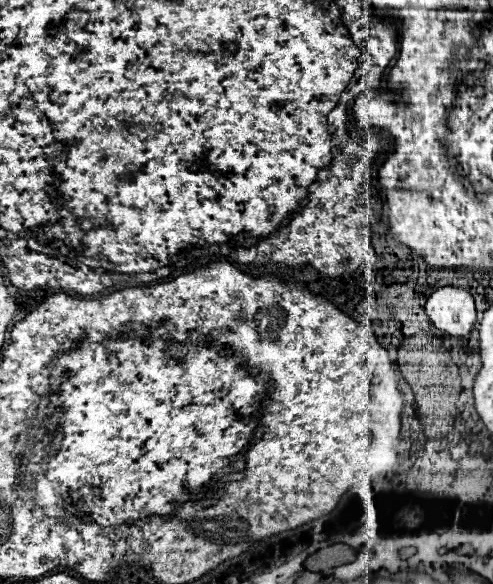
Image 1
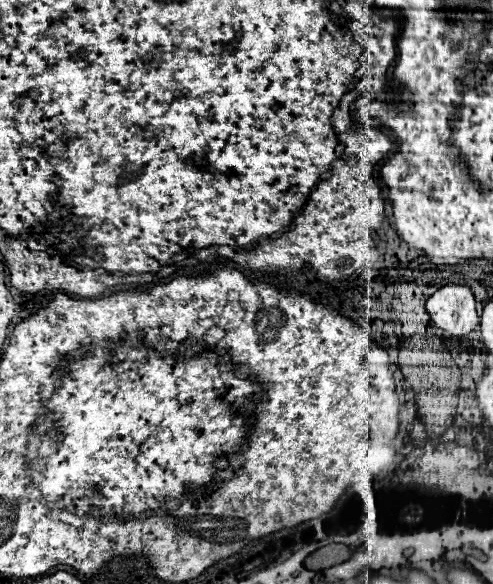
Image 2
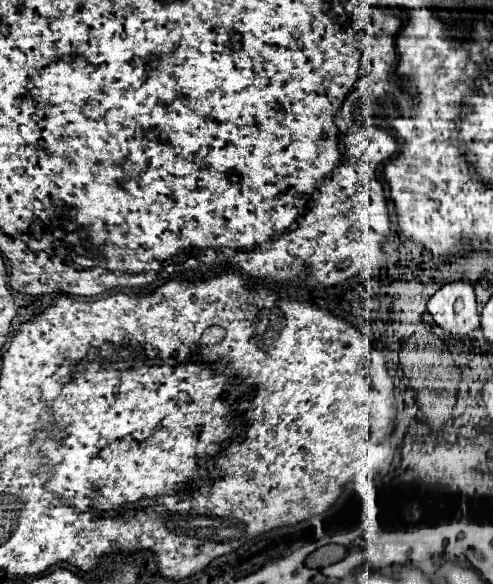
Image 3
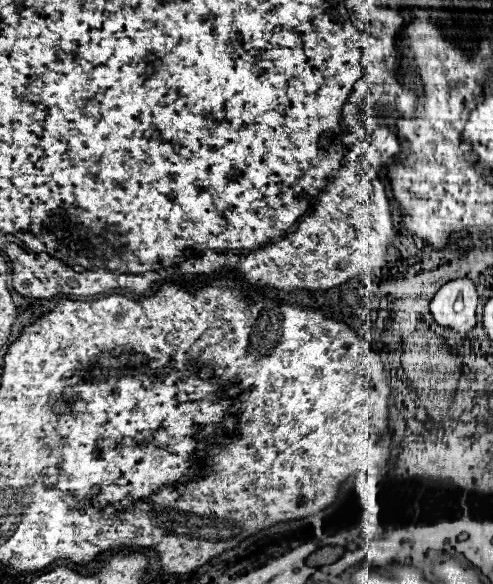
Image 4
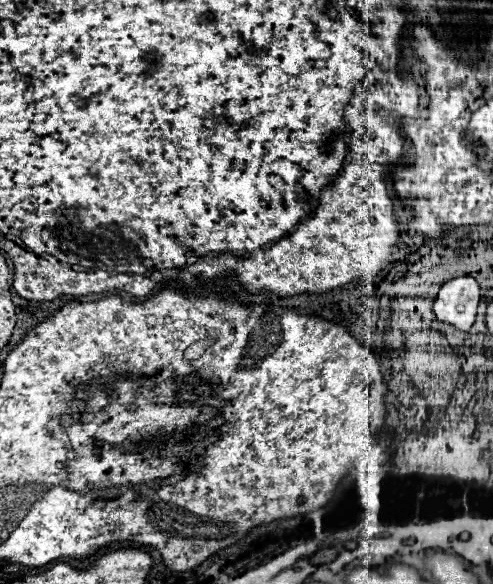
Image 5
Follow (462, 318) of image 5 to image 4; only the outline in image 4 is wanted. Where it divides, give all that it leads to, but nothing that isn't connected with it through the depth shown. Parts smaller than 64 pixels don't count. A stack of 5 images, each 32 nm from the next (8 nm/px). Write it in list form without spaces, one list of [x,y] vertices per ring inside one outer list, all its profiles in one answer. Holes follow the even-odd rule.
[[[458,278],[444,284],[430,300],[430,312],[434,320],[454,332],[468,334],[476,324],[476,286],[468,278]]]

